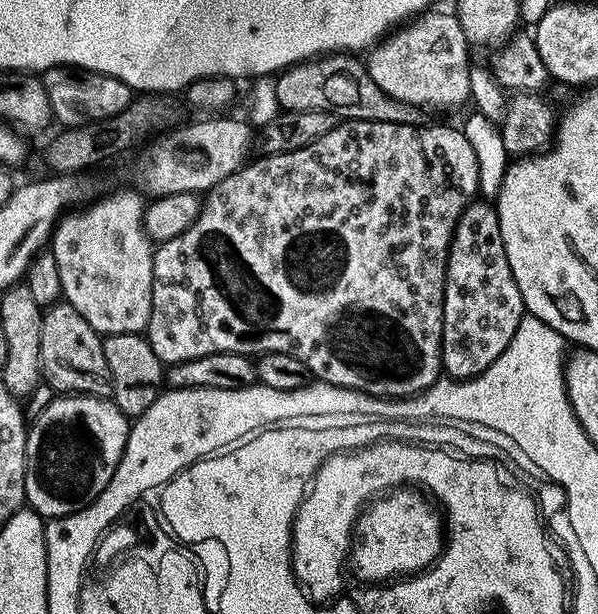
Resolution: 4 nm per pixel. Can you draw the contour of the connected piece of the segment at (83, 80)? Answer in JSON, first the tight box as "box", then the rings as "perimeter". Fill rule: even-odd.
{"box":[41,67,136,127],"perimeter":[[[55,67],[41,74],[44,87],[48,91],[48,101],[52,103],[54,121],[62,127],[90,125],[94,121],[103,121],[120,115],[130,106],[136,93],[120,79],[107,73],[75,71],[70,67]]]}

